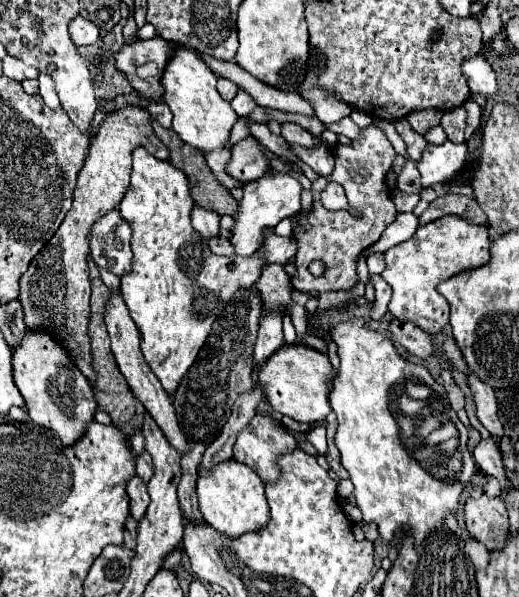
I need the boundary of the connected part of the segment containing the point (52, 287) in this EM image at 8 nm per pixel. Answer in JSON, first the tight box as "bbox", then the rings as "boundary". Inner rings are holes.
{"bbox":[19,105,169,387],"boundary":[[[125,105],[115,113],[109,113],[101,123],[99,131],[91,139],[89,155],[85,165],[79,173],[73,207],[65,215],[59,231],[47,241],[47,247],[39,251],[39,255],[31,261],[31,267],[19,281],[21,293],[19,301],[25,311],[25,325],[27,331],[47,331],[55,335],[61,347],[69,353],[75,367],[87,377],[91,387],[95,387],[97,373],[93,371],[93,357],[89,345],[89,297],[91,297],[91,283],[89,283],[89,239],[91,227],[101,219],[105,213],[117,209],[123,195],[129,189],[129,171],[131,171],[131,151],[135,147],[145,147],[157,159],[169,159],[169,149],[163,141],[155,135],[151,127],[151,113],[137,105]]]}

